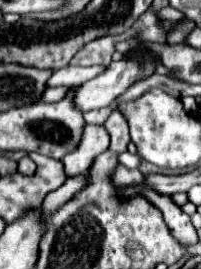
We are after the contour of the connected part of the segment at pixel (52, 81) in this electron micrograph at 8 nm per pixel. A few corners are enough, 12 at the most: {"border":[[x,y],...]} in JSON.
{"border":[[71,64],[54,71],[47,87],[76,87],[106,69]]}

